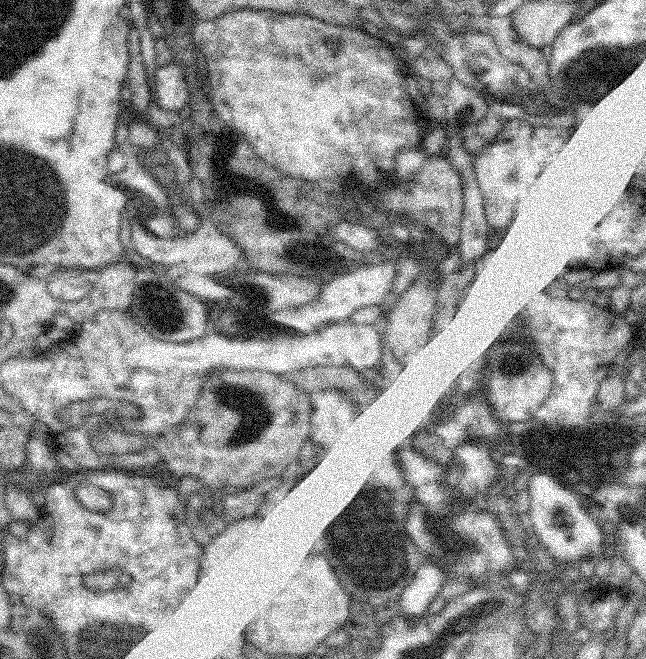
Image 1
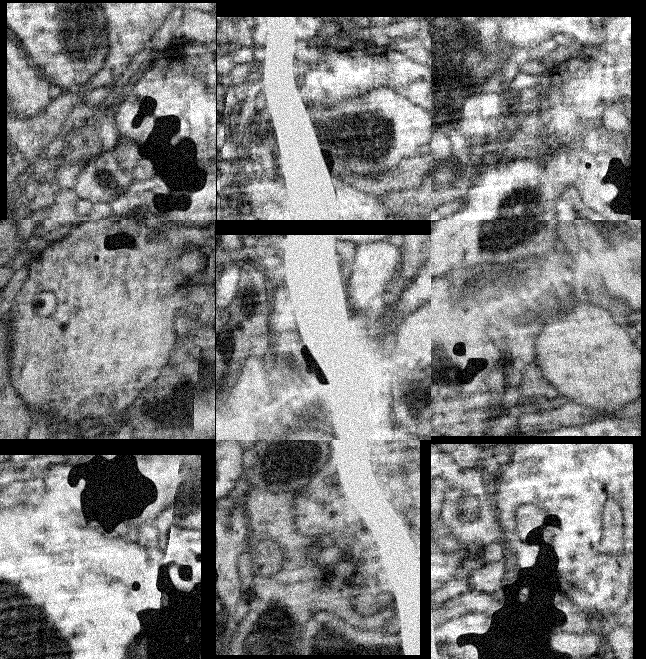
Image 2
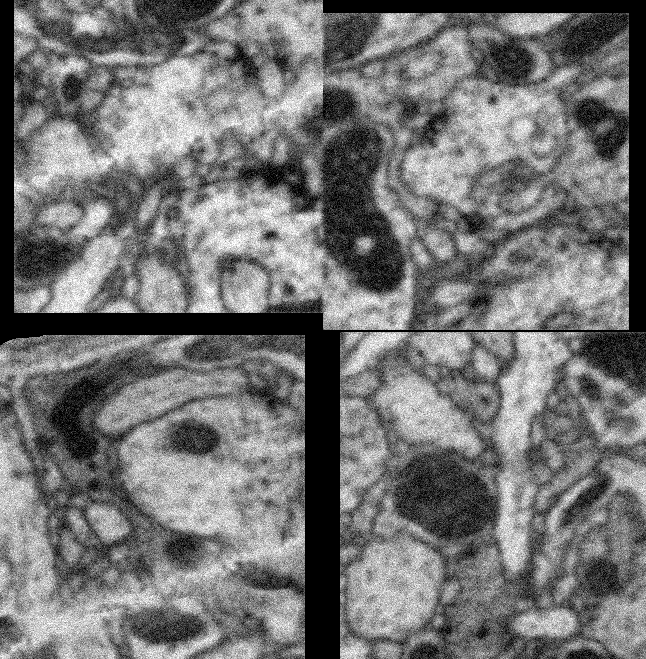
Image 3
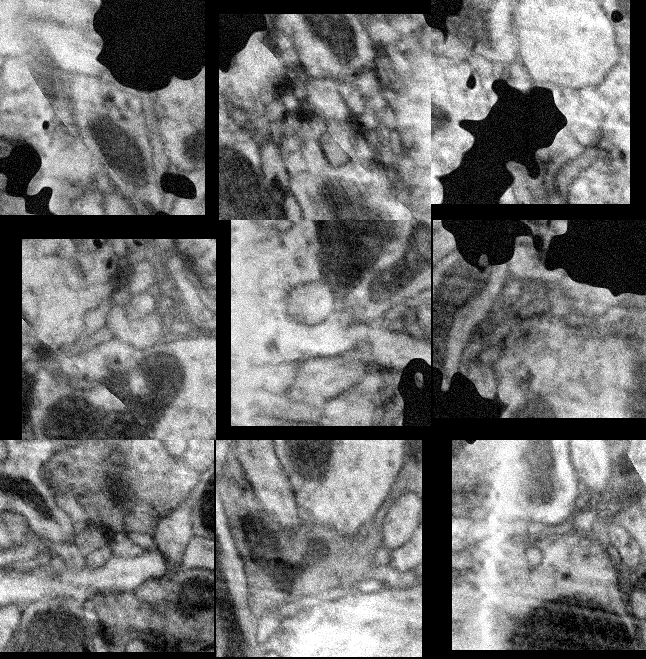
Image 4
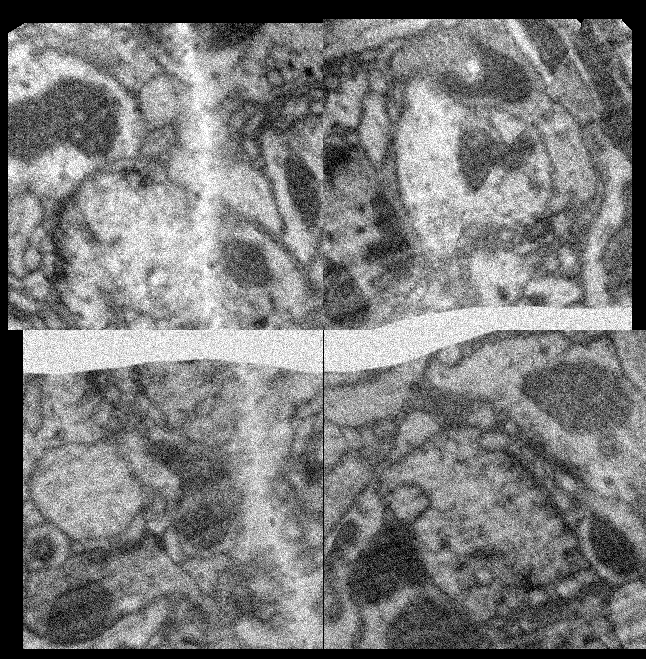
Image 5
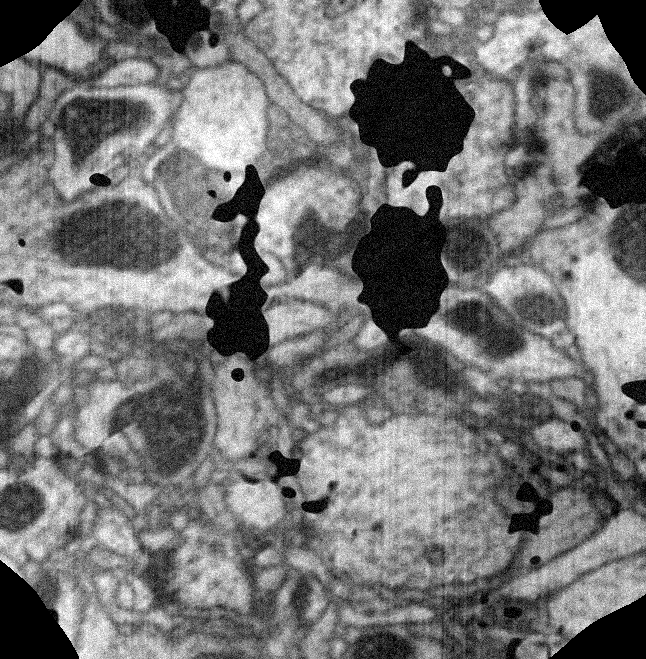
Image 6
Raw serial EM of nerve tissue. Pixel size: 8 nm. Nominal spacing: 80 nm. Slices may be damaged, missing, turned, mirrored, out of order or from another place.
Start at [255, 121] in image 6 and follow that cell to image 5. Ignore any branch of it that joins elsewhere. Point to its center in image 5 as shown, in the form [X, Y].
[84, 491]

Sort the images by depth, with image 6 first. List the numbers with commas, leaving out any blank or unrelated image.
6, 2, 1, 3, 4, 5

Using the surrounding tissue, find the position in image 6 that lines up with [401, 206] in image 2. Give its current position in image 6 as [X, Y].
[179, 360]

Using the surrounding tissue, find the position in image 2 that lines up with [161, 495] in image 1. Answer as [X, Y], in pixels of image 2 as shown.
[520, 464]

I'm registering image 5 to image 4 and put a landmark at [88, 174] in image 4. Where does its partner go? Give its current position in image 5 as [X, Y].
[314, 254]

